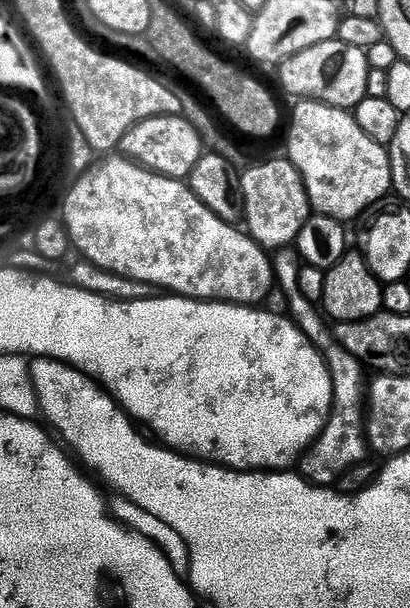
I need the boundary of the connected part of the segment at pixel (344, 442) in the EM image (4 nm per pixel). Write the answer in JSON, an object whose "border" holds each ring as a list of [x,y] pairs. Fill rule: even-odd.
{"border":[[[295,302],[287,306],[287,314],[296,327],[317,348],[330,374],[330,383],[333,384],[333,402],[330,418],[326,428],[311,445],[310,450],[301,459],[302,477],[317,486],[328,488],[336,485],[335,481],[346,470],[359,466],[369,455],[368,436],[366,434],[367,418],[365,415],[365,401],[367,398],[367,380],[365,382],[365,368],[347,349],[335,339],[334,331],[313,302],[307,303],[307,310],[299,310]],[[311,310],[311,314],[307,314]]]}

